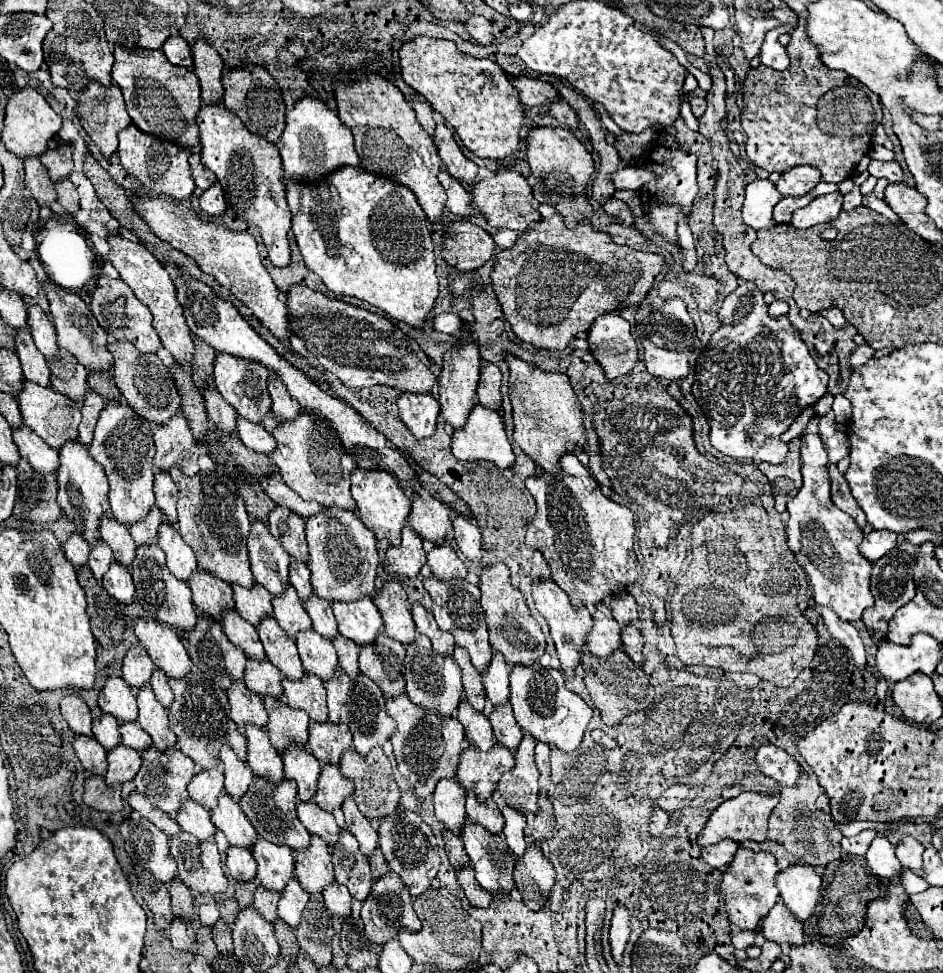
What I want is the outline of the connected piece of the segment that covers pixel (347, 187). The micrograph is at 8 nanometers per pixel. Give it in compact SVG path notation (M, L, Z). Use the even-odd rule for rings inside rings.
M356 167L332 173L332 181L320 185L320 189L304 189L304 185L288 185L286 181L286 197L292 211L292 231L304 263L332 293L356 297L382 309L396 321L424 329L438 297L438 277L428 219L410 189Z

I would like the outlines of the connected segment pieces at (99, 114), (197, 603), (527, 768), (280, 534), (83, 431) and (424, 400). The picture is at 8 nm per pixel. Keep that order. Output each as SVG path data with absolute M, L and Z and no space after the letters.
M94 81L88 85L86 91L78 93L76 113L78 113L82 129L96 143L96 147L102 151L104 157L110 157L118 149L118 133L132 123L130 115L126 113L126 105L124 105L120 89L116 85L112 85L110 89L104 89L100 83L94 83Z
M198 569L196 577L188 579L192 589L192 603L200 615L222 621L222 613L234 611L234 591L228 583Z
M524 733L524 739L514 753L516 759L514 769L504 773L496 787L506 805L520 813L538 813L540 809L538 807L540 771L534 761L534 747L536 739L530 733Z
M274 507L268 525L272 537L276 537L282 543L286 553L290 553L294 559L302 563L308 561L310 553L306 543L306 529L304 529L304 521L296 513L284 507Z
M90 391L86 393L86 401L82 405L82 423L78 427L80 431L80 441L84 445L90 445L92 443L92 435L94 435L94 427L98 423L98 417L100 417L100 411L106 407L106 401L104 397L100 397L98 393Z
M402 393L398 399L398 409L398 417L406 423L406 427L416 439L426 439L434 433L436 417L440 413L440 403L434 397Z

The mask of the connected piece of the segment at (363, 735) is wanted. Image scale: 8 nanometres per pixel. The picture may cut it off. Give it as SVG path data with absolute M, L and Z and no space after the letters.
M338 669L336 677L332 677L332 681L326 681L324 687L328 691L330 721L348 725L348 729L354 735L354 749L360 755L368 755L372 751L372 747L376 747L376 745L382 747L386 741L390 741L390 737L396 731L396 723L388 717L384 693L380 691L380 687L376 687L376 683L372 683L364 675L360 675L358 681L352 681L342 669Z

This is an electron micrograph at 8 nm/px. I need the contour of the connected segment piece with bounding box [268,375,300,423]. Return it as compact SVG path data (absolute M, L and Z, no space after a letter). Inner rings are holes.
M270 375L268 389L270 389L270 397L272 397L272 415L276 417L278 423L292 421L300 415L300 405L296 405L296 401L292 401L292 397L288 397L288 391L284 389L284 385L280 385L278 377Z

